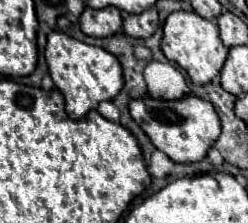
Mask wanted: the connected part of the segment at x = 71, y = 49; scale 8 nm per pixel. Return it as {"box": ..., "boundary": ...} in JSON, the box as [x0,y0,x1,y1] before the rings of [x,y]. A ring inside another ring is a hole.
{"box":[46,32,124,120],"boundary":[[[50,32],[46,44],[46,62],[56,88],[64,94],[66,112],[72,120],[82,118],[88,110],[98,108],[102,100],[112,100],[124,86],[122,66],[114,54],[100,46],[84,44],[64,32]]]}

